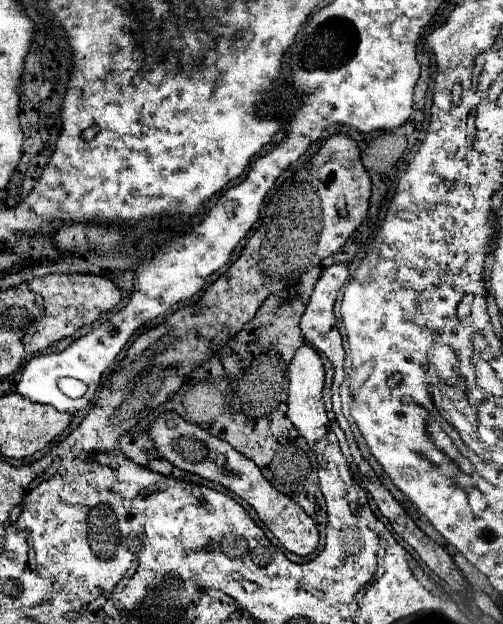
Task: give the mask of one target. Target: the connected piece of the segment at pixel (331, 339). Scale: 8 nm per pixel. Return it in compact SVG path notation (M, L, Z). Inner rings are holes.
M333 264L329 268L323 270L323 274L319 276L315 288L313 288L313 294L311 294L311 300L305 308L305 314L301 316L301 330L305 334L305 338L319 350L323 352L333 368L335 368L335 378L333 378L333 394L339 394L339 386L343 382L343 360L345 360L345 350L343 350L343 342L341 342L341 334L335 326L335 314L333 314L333 304L335 304L335 298L337 298L337 292L339 288L343 286L343 282L349 278L349 268L347 264Z

